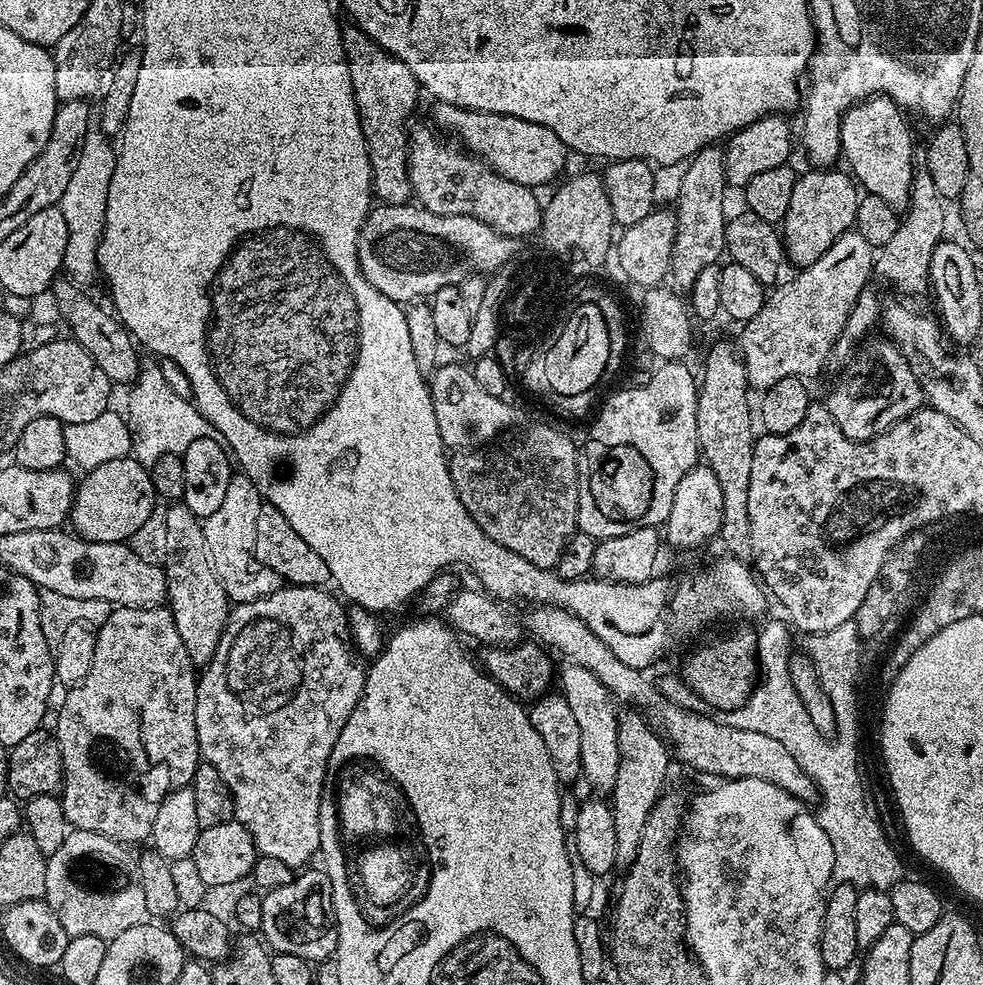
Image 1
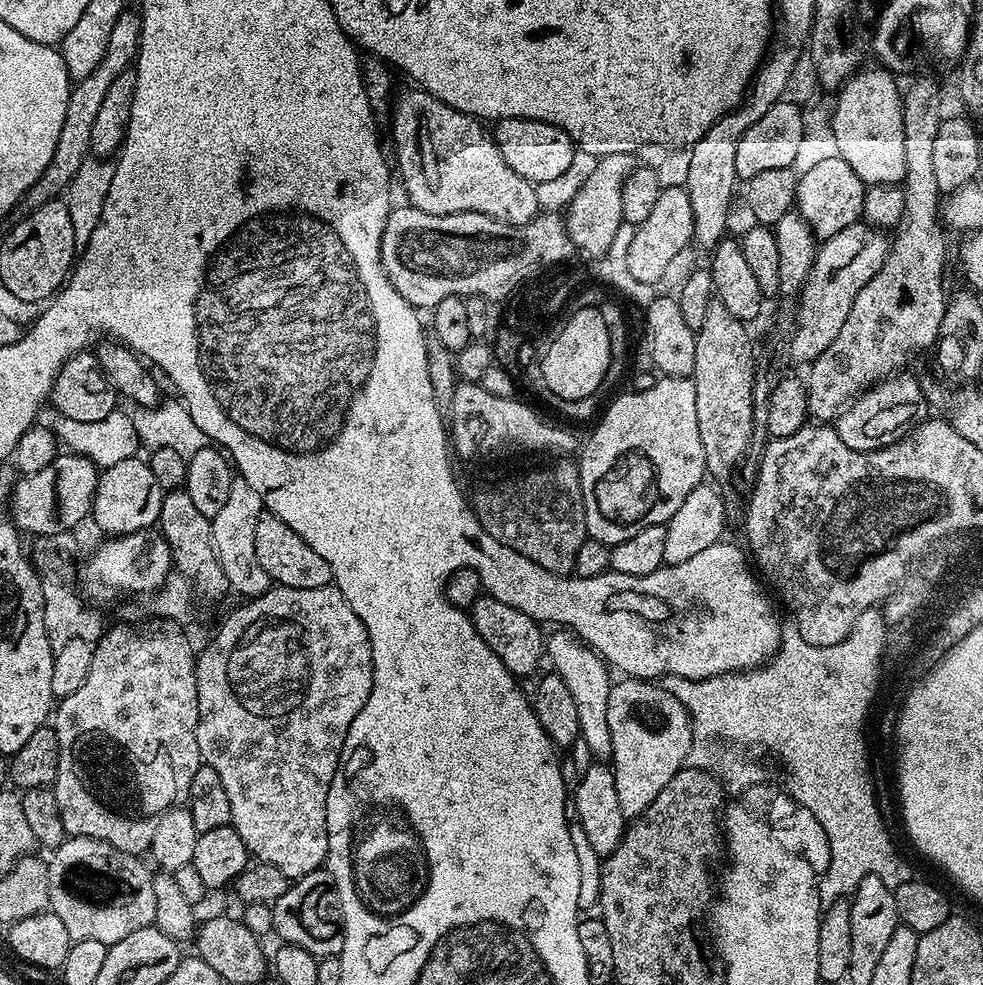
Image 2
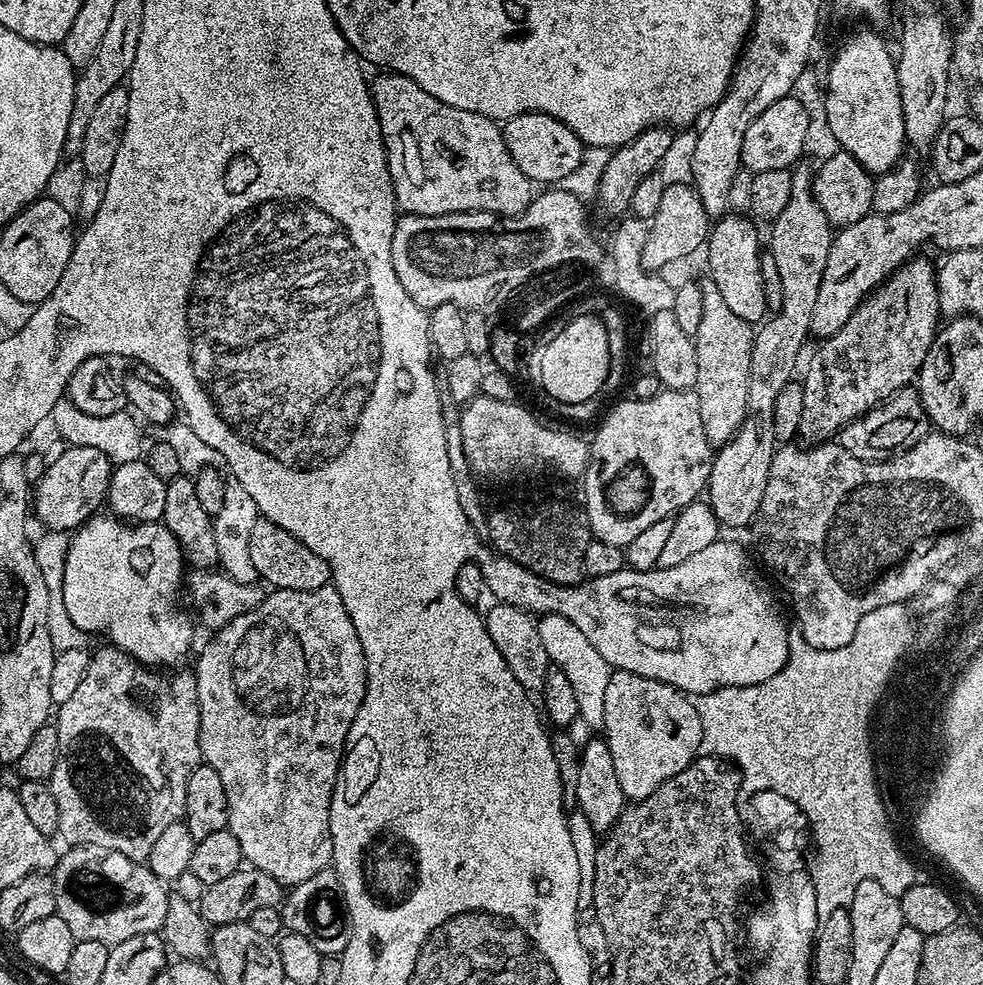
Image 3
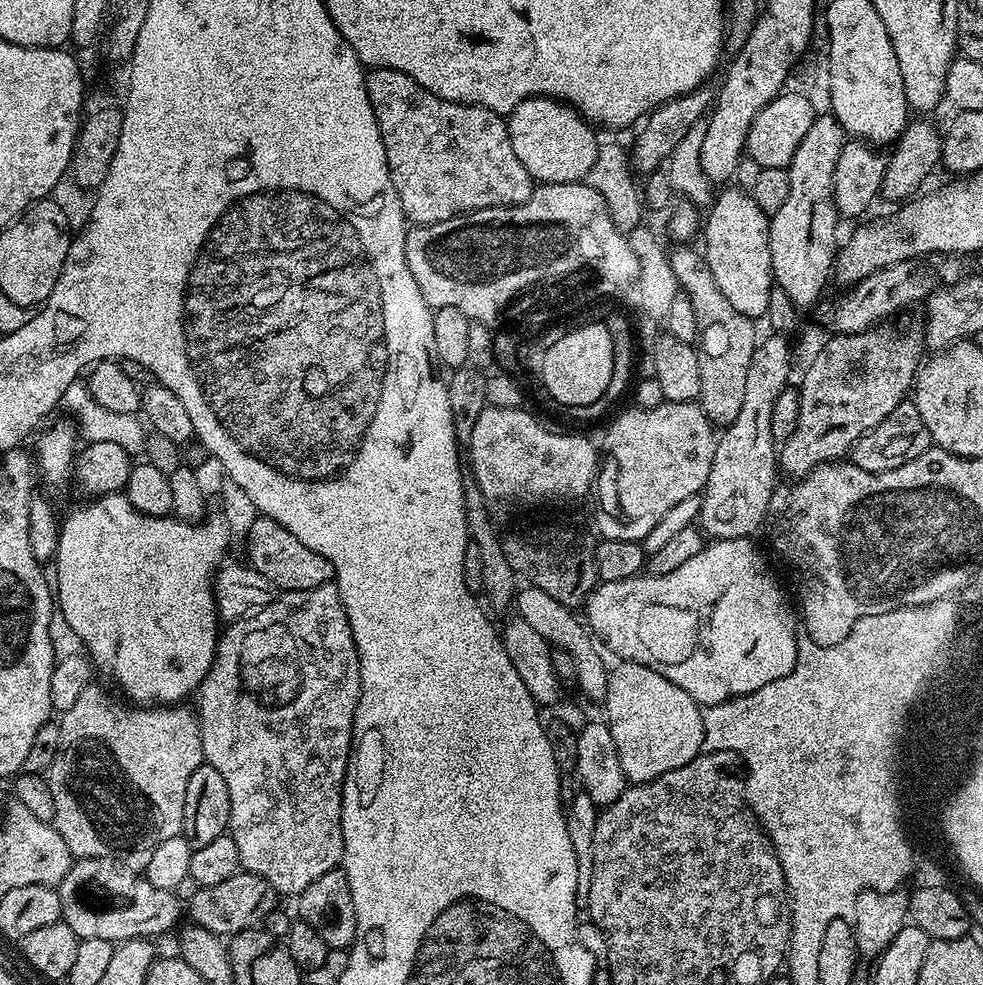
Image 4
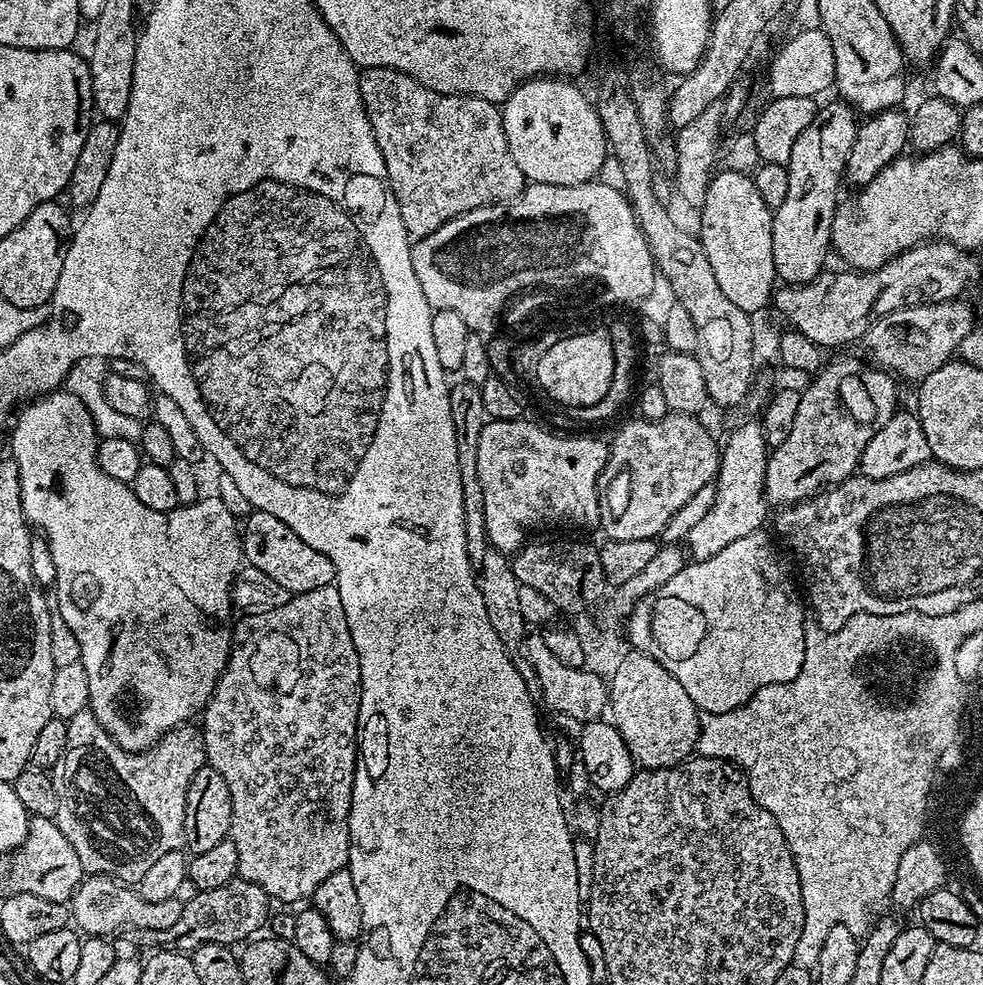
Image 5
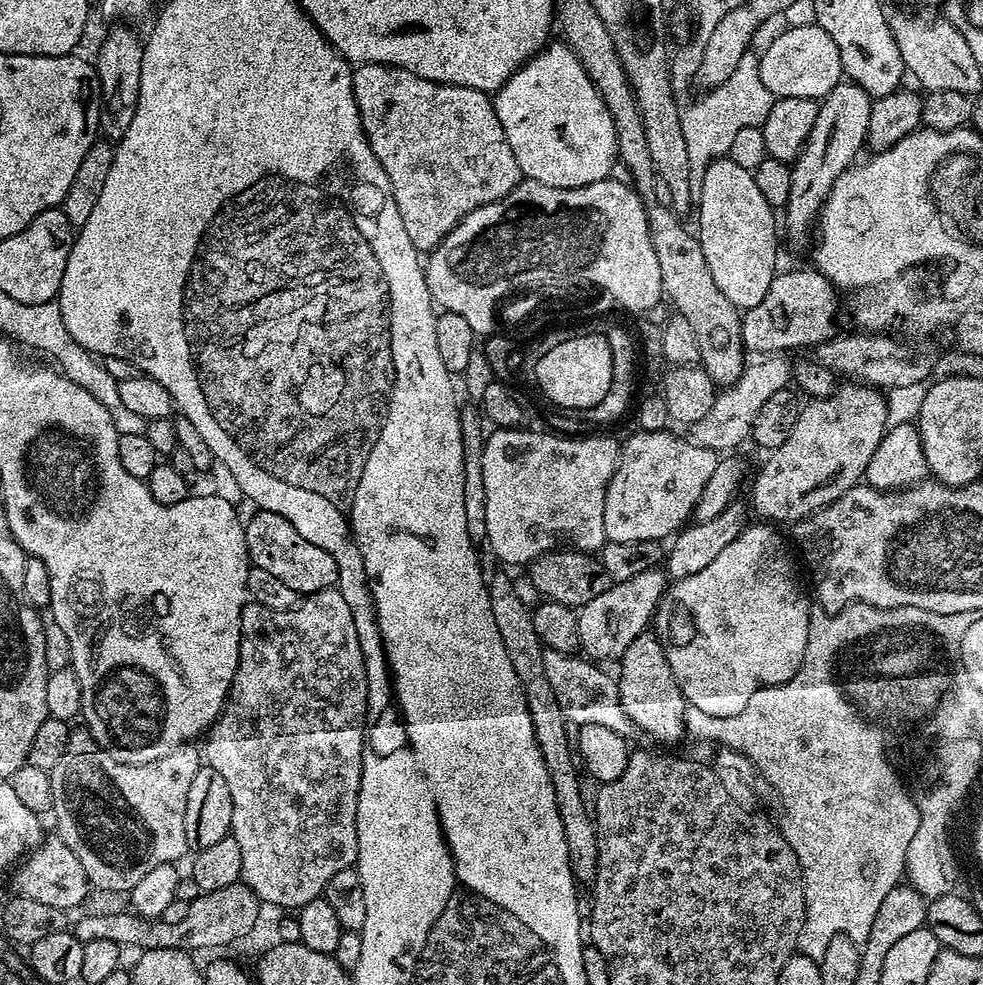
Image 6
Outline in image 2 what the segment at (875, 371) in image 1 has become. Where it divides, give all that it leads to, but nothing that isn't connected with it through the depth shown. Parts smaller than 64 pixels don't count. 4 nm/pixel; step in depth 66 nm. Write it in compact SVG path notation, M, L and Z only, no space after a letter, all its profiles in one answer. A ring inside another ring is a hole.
M904 370L872 385L871 388L865 388L836 417L834 427L838 438L842 438L842 442L846 442L850 450L873 452L891 444L905 429L915 425L921 419L920 411L923 408L926 408L926 401L920 388L920 380Z

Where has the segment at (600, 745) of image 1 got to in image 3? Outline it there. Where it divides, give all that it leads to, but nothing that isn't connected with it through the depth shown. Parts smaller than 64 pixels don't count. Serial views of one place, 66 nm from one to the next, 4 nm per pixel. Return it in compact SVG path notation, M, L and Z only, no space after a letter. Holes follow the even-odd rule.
M545 613L539 617L537 624L549 661L560 668L570 681L570 686L574 690L574 699L578 702L579 719L582 724L584 720L588 728L603 729L606 686L609 685L614 670L602 654L591 645L589 638L579 630L577 624L570 622L564 615Z

